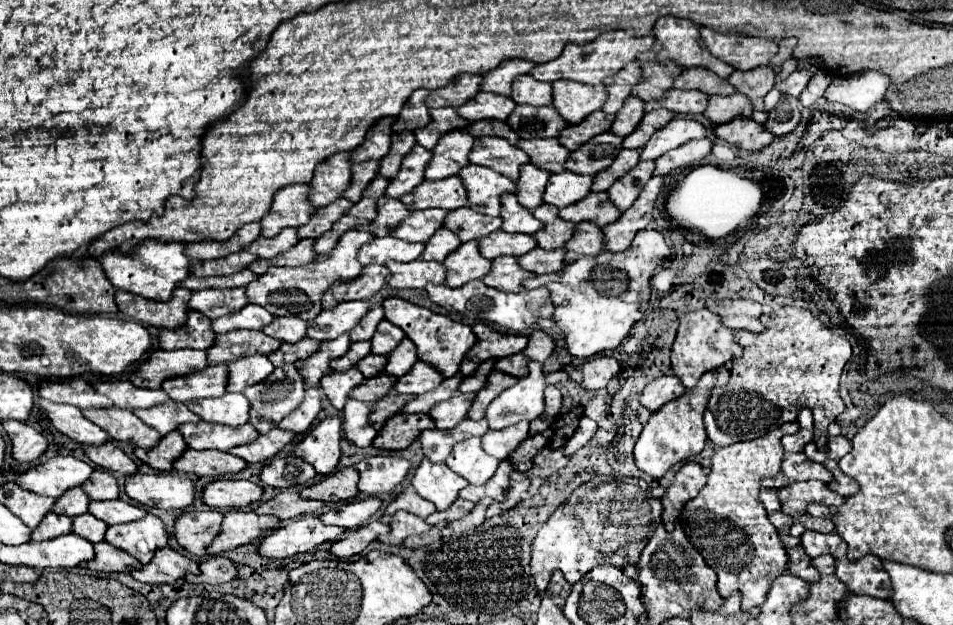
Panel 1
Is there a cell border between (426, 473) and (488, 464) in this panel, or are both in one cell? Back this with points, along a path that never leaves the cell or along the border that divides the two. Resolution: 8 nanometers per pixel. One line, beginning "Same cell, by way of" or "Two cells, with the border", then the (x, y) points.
Two cells, with the border (444, 462), (450, 469), (452, 469), (452, 471), (454, 471), (454, 473), (458, 473), (458, 475), (461, 475), (466, 481), (468, 481), (469, 484)

